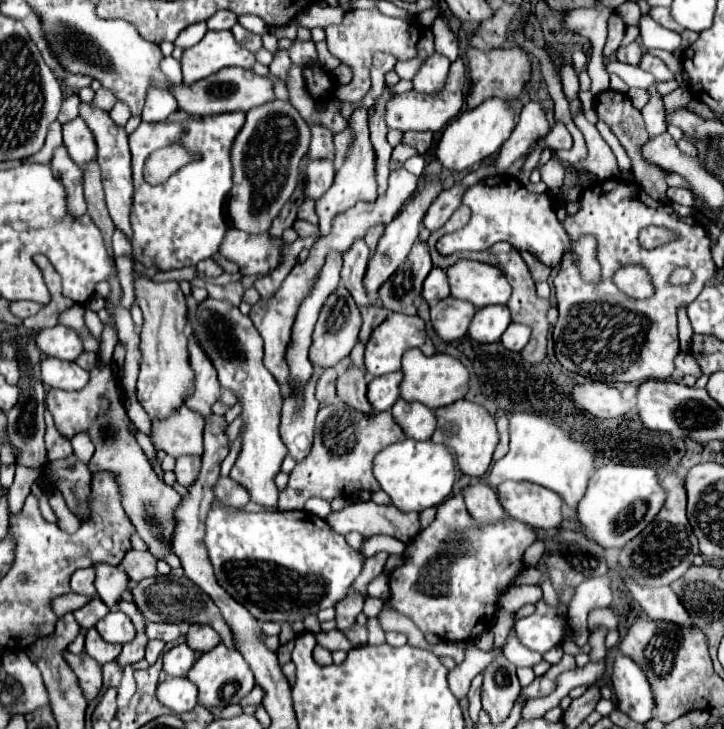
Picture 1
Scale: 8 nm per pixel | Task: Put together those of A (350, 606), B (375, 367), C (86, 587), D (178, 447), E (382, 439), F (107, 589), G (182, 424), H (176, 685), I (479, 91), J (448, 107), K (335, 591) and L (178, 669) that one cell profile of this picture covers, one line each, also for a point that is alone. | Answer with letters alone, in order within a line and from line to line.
A
B
C
D G
E
F
H
I
J
K
L

